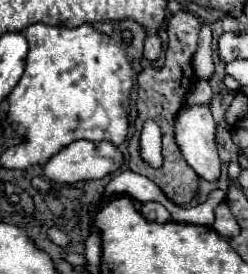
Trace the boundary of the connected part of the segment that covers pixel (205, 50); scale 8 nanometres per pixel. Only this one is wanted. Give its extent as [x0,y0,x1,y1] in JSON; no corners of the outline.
[193,25,213,79]

